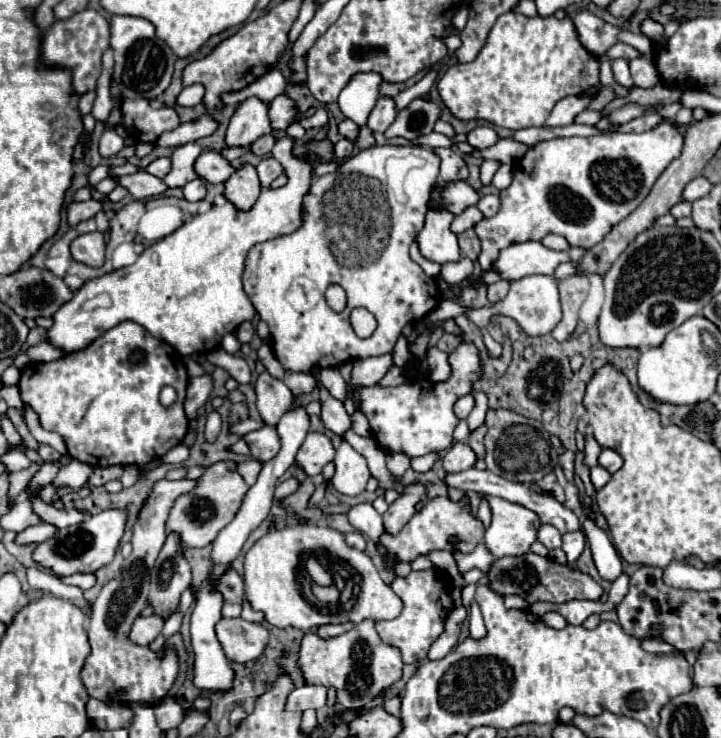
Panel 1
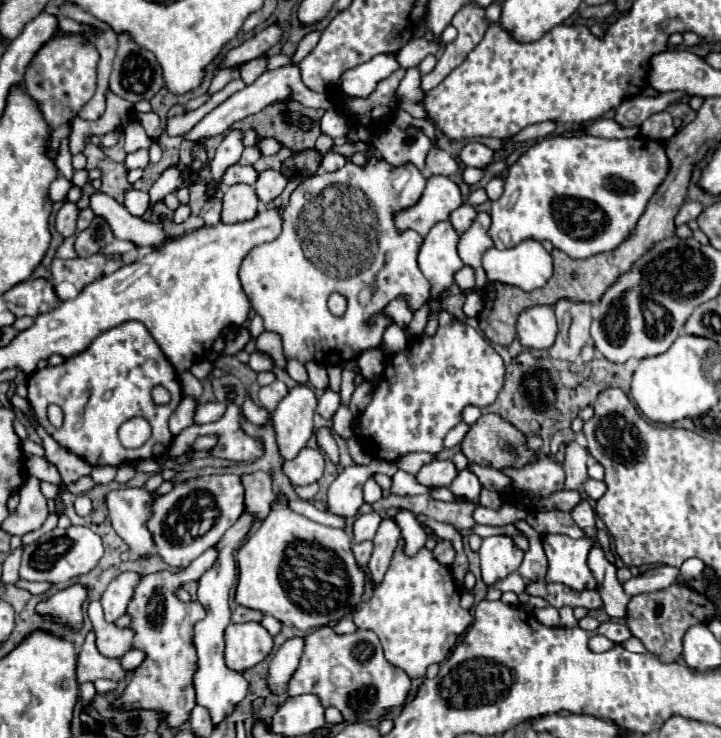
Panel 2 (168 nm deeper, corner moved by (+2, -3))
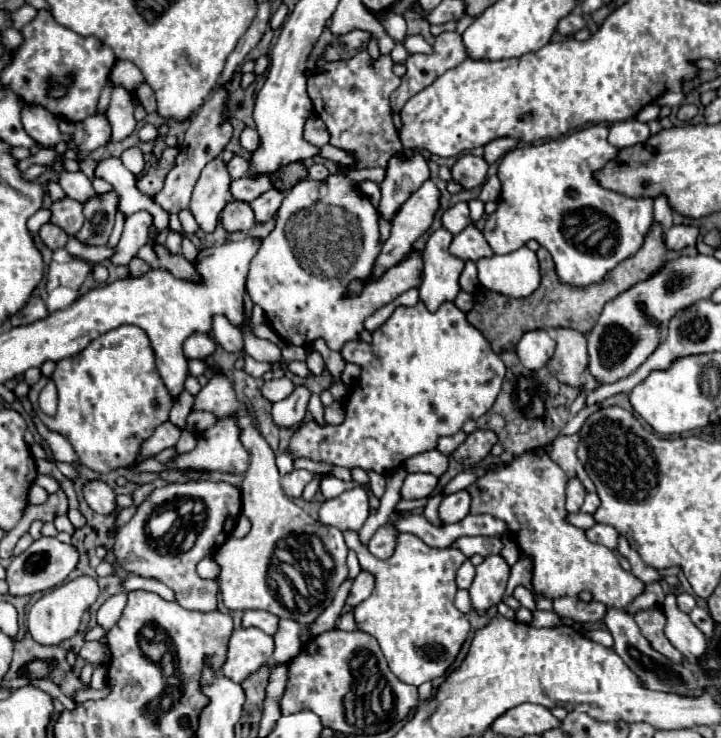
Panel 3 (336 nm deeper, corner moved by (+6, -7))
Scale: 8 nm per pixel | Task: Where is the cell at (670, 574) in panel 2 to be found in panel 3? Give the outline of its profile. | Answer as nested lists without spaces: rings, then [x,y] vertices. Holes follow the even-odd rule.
[[[527,452],[507,466],[481,476],[467,490],[471,492],[471,514],[491,514],[507,522],[519,548],[533,560],[533,588],[547,596],[577,596],[589,590],[605,606],[629,606],[645,592],[645,584],[631,572],[621,570],[617,556],[603,544],[589,542],[583,530],[565,522],[567,476],[547,454],[537,458]]]

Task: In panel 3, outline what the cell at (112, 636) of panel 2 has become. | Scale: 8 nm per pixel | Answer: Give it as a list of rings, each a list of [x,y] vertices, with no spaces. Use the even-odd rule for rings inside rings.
[[[95,640],[95,642],[85,642],[79,656],[93,666],[105,666],[111,660],[111,650],[107,644],[101,644]]]

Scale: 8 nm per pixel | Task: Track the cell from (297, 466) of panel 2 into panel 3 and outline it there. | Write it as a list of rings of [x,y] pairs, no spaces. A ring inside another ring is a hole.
[[[293,470],[293,472],[289,472],[289,474],[285,474],[285,476],[281,478],[281,486],[283,486],[283,490],[285,490],[287,496],[299,498],[301,492],[303,492],[303,488],[305,488],[313,478],[315,478],[315,474],[307,472],[307,470]]]

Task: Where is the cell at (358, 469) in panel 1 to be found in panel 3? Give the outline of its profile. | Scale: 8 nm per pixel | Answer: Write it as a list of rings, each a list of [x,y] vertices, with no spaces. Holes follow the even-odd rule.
[[[353,486],[343,494],[325,500],[319,510],[321,524],[335,526],[339,530],[361,530],[369,516],[369,498],[361,486]]]

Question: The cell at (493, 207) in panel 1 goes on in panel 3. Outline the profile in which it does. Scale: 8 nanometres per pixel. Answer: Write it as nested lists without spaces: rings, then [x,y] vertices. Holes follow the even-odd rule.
[[[469,224],[463,232],[459,232],[453,238],[449,252],[461,260],[473,260],[473,262],[483,256],[493,256],[491,246],[483,238],[483,232],[475,228],[475,224]]]

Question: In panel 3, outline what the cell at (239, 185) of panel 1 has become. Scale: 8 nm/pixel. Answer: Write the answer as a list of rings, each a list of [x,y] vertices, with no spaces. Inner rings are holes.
[[[241,200],[229,202],[221,212],[221,224],[227,232],[251,230],[255,226],[255,216],[253,216],[251,206]]]

